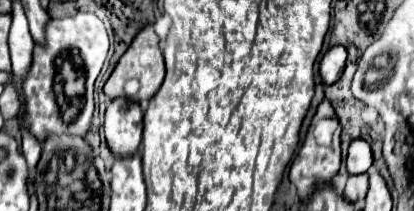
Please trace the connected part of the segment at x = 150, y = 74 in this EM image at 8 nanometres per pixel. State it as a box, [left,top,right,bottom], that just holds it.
[103,23,165,101]

